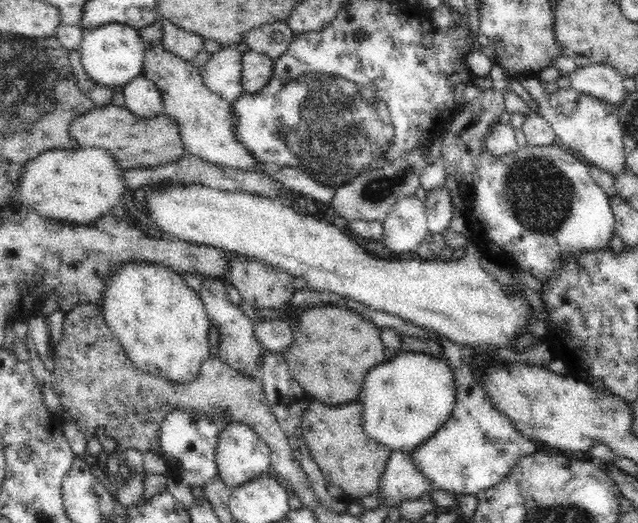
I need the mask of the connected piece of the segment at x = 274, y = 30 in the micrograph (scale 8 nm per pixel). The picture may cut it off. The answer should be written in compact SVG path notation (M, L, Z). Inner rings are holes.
M277 21L253 28L245 33L244 42L250 51L266 54L272 59L279 58L287 50L293 31L284 22Z

